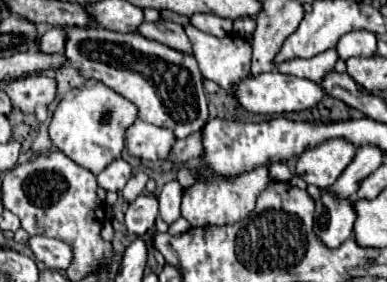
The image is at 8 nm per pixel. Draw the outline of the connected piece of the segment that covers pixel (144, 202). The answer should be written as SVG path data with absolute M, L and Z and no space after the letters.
M140 195L130 203L126 211L126 227L132 235L144 235L154 227L154 219L158 217L158 199L154 195Z

